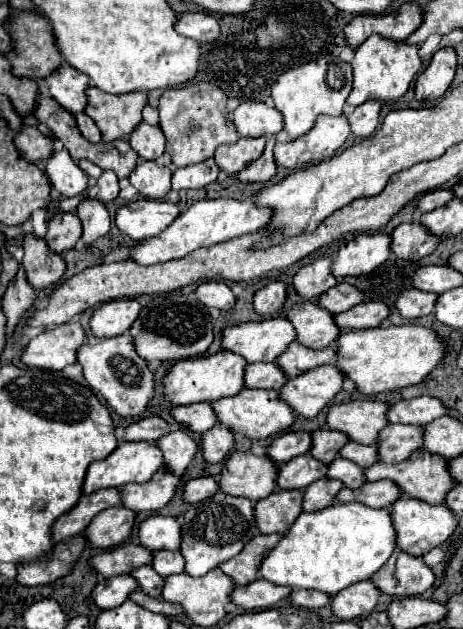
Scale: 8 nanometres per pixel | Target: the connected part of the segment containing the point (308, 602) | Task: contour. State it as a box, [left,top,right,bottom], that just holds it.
[289,591,331,609]

